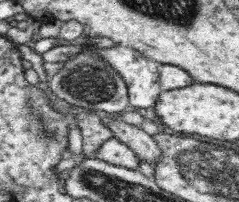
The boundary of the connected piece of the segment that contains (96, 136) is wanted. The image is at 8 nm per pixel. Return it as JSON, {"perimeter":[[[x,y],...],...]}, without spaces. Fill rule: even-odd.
{"perimeter":[[[94,111],[77,112],[73,115],[76,124],[81,129],[82,150],[85,156],[95,157],[96,150],[109,138],[113,138],[113,131],[101,122],[101,118]]]}

